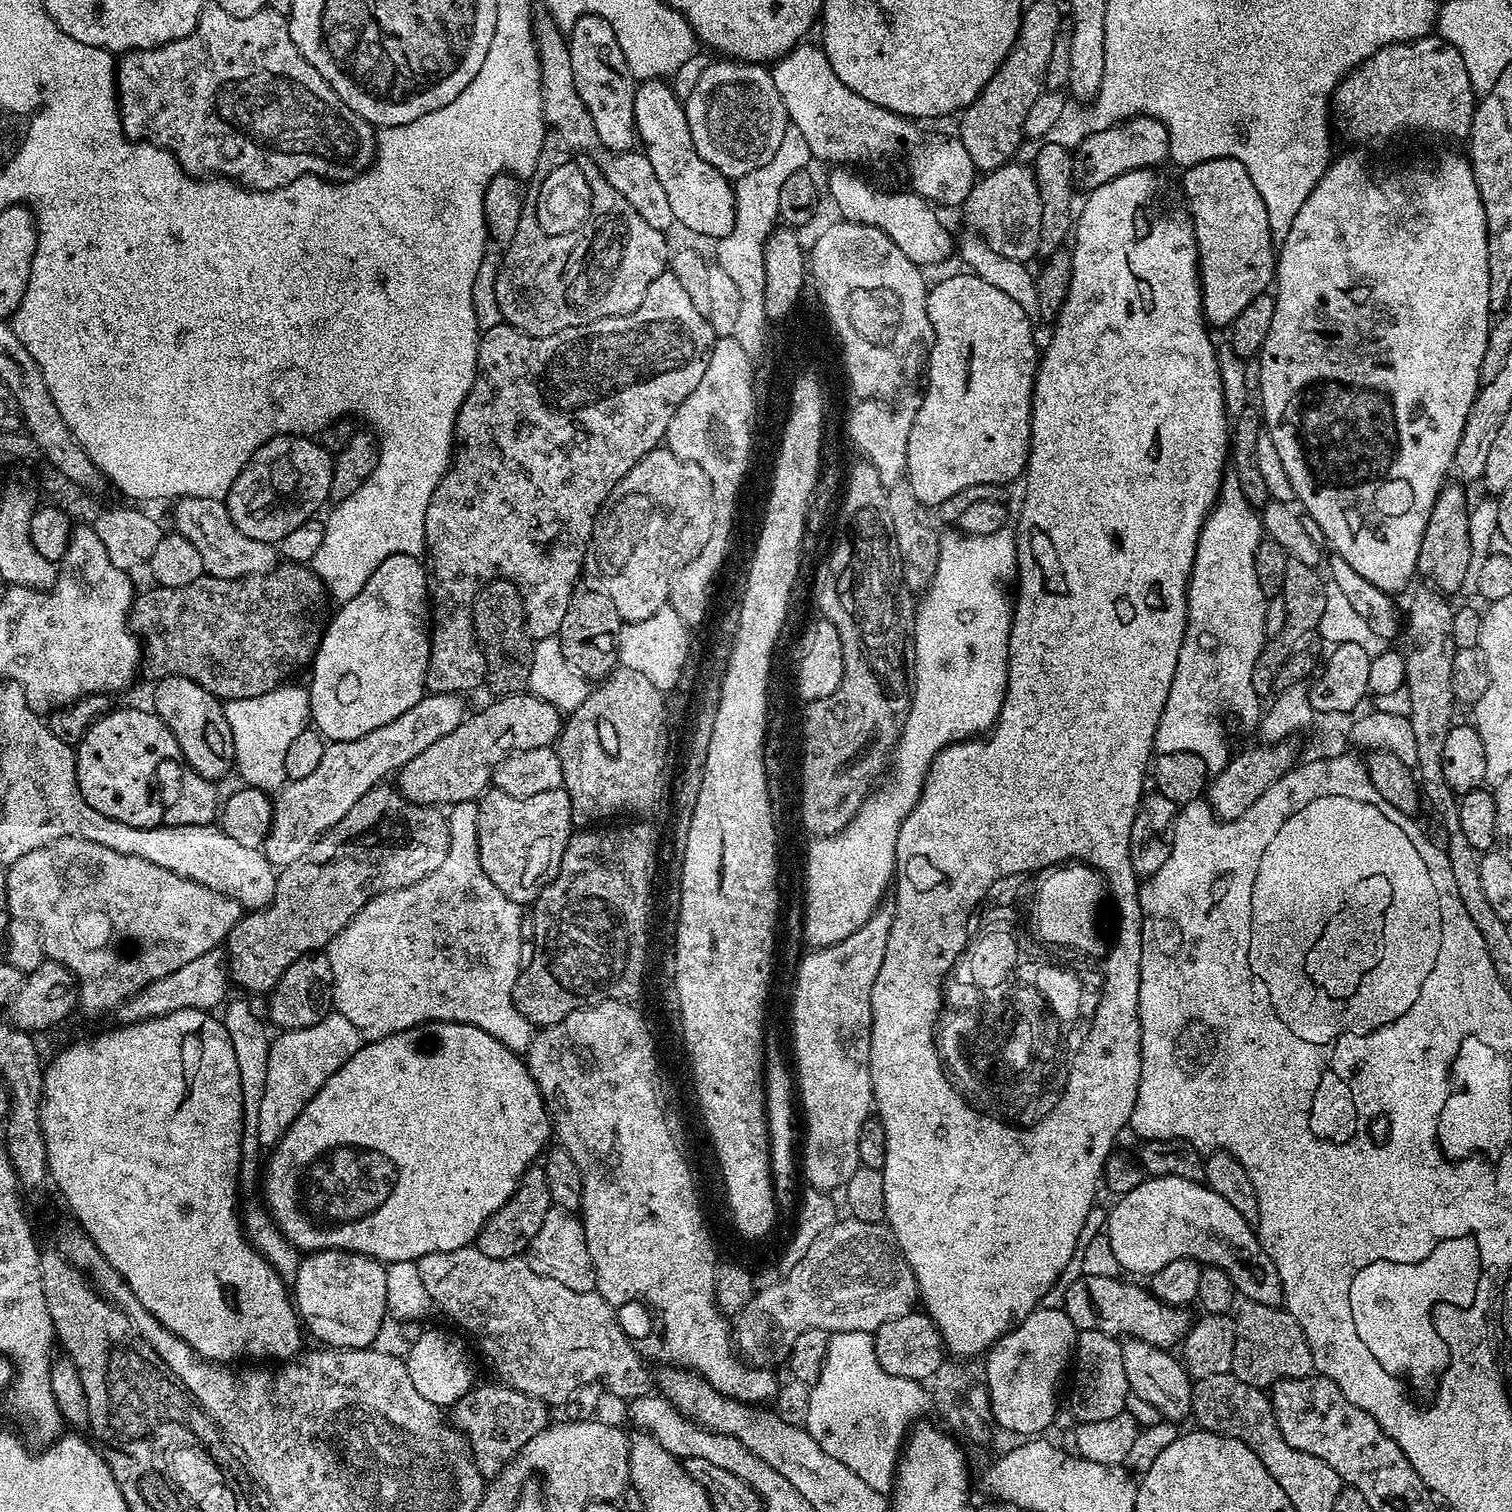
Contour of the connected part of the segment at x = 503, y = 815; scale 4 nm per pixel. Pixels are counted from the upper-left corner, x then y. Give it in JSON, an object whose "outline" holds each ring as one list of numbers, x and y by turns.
{"outline":[[555,788,546,790,546,794,530,794,530,798,514,798,505,792,488,790,478,803,478,834,474,843,478,846,483,876,490,878,515,904,531,905,558,874,562,854,574,831,567,792]]}

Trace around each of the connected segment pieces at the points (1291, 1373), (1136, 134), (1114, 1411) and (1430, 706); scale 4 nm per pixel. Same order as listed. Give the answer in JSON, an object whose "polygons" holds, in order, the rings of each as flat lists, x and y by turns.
{"polygons":[[[1244,1300,1235,1309,1234,1319,1236,1337,1232,1375,1250,1386,1265,1390,1280,1380,1313,1375,1315,1364,1302,1326,1283,1307]],[[1134,116,1131,120,1122,120,1106,130,1098,130,1094,134,1090,134,1075,148,1072,152,1074,182,1077,189,1091,190,1126,174,1130,170,1160,166,1163,160,1167,161,1168,159,1168,131,1166,126,1162,126,1162,122,1158,122,1152,116]],[[1102,1330,1080,1332,1076,1338,1071,1372,1072,1393,1068,1396,1068,1408,1076,1424,1105,1421,1125,1411,1124,1403,1129,1390,1126,1369,1122,1366,1122,1344,1117,1337]],[[1435,590,1420,592,1412,600,1408,608,1408,622,1406,618,1406,634,1408,630,1408,649,1403,649,1405,660,1404,687,1410,694,1409,720,1414,731,1414,739,1417,742,1416,774,1421,795,1426,804,1430,804,1433,812,1442,824,1443,833,1447,836,1454,830,1461,830,1458,819,1459,799,1451,786,1445,780,1442,772,1442,751,1446,743,1446,734,1454,723,1454,707,1456,701,1452,690,1452,678,1454,658,1457,652,1454,642,1454,626,1452,625,1453,605,1448,605,1443,595]]]}

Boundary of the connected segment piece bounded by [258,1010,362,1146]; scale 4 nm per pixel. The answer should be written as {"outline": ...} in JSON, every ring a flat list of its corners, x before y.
{"outline":[[335,1010,314,1026,289,1028,279,1035,268,1046,266,1084,262,1086,262,1106,258,1106,258,1142,262,1146,275,1146,294,1118,302,1114,306,1102,362,1047,360,1032]]}

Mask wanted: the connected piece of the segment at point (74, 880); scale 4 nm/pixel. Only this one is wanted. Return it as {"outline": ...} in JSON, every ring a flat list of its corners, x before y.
{"outline":[[63,836,61,840,50,842,38,850,30,850,30,854,22,854,14,863,7,865,6,871,6,898,8,899,8,914,14,920,28,920,36,925,40,931,40,942,44,948,44,955,49,960,58,962,72,971,76,977,76,994,81,1009,88,1012,108,1012,119,1008,124,1000,130,999,136,992,142,990,148,983,156,979,166,978,168,974,185,966,186,962,193,962,194,958,206,954,207,951,217,949,228,939,230,930,240,920,242,909,237,900,231,900,229,896,218,894,206,886,202,886,193,880,182,878,162,866,154,866,154,862,146,862,142,858,123,856,114,850,104,846,98,846,89,840,83,840,77,836]]}

